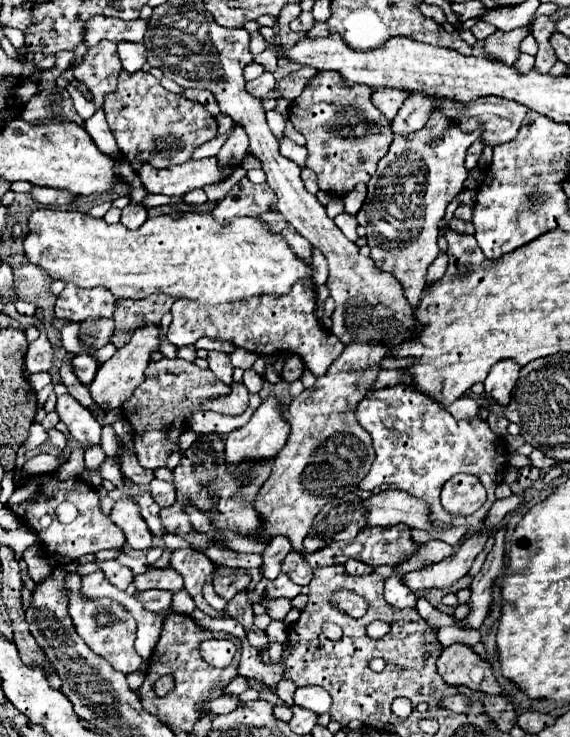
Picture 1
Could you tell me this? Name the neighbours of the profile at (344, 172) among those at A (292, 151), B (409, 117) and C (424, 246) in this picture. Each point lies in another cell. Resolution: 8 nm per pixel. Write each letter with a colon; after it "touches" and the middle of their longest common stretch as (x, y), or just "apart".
A: touches (307, 155)
B: touches (392, 129)
C: touches (381, 158)

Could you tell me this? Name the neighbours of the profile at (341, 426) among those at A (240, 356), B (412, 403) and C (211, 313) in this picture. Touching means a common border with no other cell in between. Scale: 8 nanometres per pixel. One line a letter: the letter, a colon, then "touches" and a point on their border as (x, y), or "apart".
A: apart
B: touches (368, 434)
C: touches (332, 361)

